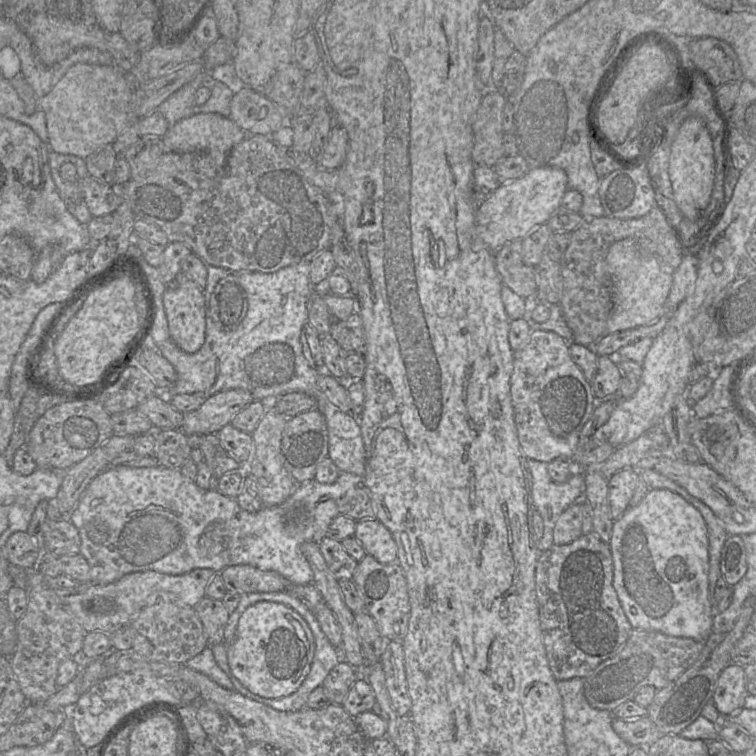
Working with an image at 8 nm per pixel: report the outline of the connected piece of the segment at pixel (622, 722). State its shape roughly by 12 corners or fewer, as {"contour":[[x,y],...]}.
{"contour":[[648,716],[613,717],[612,727],[631,746],[662,736]]}

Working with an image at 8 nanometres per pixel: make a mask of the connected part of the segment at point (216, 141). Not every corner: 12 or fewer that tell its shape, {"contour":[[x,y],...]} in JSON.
{"contour":[[193,114],[171,125],[163,152],[207,152],[224,165],[248,133],[229,117]]}

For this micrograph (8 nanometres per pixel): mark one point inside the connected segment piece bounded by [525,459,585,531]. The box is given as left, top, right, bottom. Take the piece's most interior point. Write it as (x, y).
(551, 499)

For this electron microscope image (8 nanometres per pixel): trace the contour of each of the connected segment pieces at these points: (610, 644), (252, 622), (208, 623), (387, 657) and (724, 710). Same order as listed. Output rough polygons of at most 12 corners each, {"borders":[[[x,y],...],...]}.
{"borders":[[[594,532],[535,573],[556,680],[626,643],[611,549]],[[281,603],[241,614],[232,677],[262,698],[294,693],[315,643]],[[205,597],[194,606],[207,647],[223,642],[231,613]],[[388,641],[380,657],[391,706],[408,716],[404,650]],[[744,666],[720,674],[712,702],[722,715],[747,706]]]}

